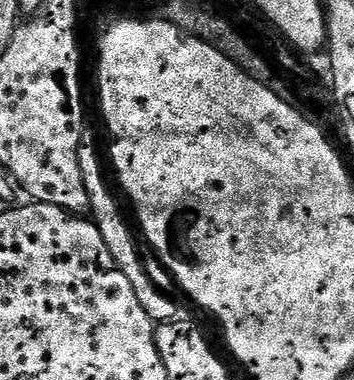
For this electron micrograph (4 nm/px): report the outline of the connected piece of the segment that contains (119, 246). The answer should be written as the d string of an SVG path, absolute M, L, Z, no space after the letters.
M89 143L81 144L79 147L79 167L83 175L85 190L89 196L91 220L103 235L103 239L109 248L109 254L113 256L113 262L117 264L121 274L129 280L129 284L133 290L133 296L137 298L137 304L141 306L141 310L144 311L146 318L150 322L172 322L178 316L177 305L167 294L160 293L149 282L149 277L145 274L144 267L141 266L141 257L137 254L137 245L133 242L133 233L129 230L129 225L125 222L125 217L121 214L121 209L117 206L117 201L113 198L112 191L105 186L105 177L101 174L101 161L97 158L97 149L95 146L89 145Z

